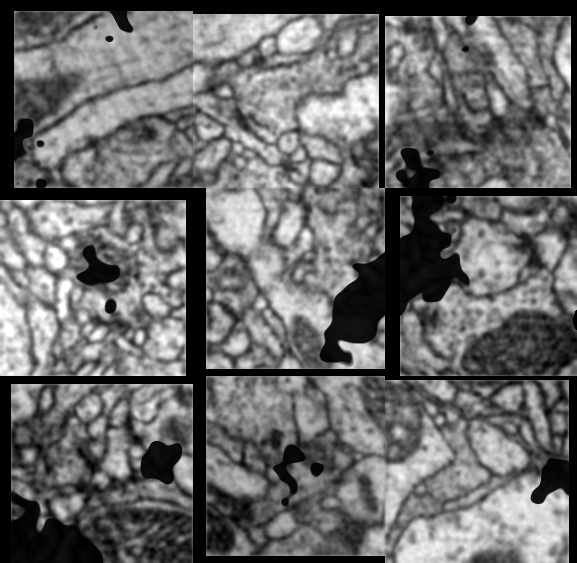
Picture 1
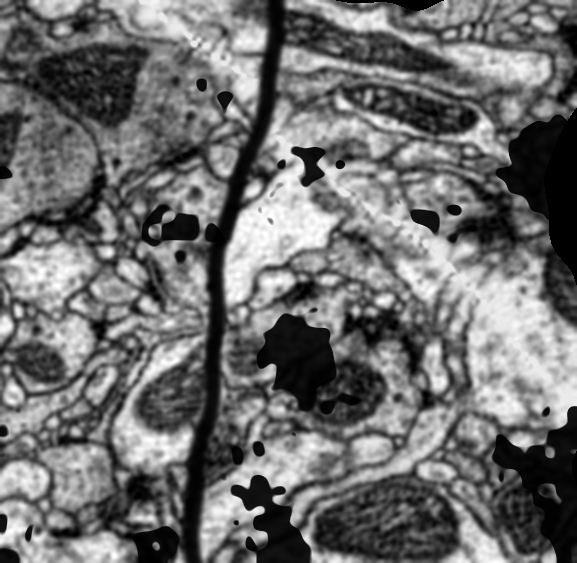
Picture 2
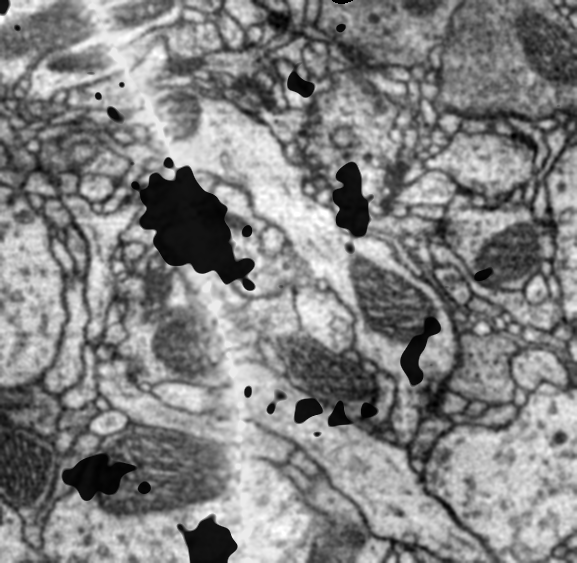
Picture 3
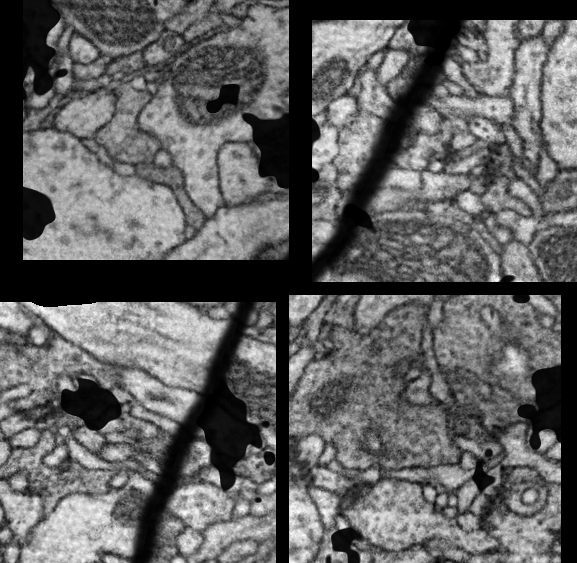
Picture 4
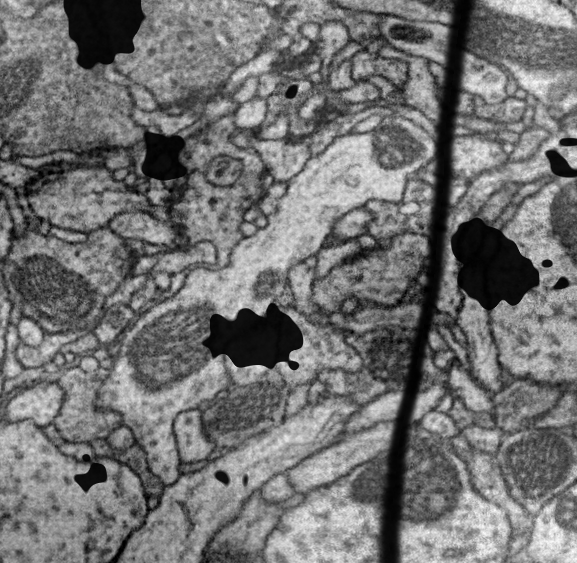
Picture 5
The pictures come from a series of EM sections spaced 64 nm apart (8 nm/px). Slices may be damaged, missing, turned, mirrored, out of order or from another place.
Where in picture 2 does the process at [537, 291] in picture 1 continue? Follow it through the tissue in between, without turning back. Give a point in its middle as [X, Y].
[45, 355]

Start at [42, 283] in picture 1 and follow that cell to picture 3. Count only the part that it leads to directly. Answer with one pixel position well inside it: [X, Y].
[75, 243]

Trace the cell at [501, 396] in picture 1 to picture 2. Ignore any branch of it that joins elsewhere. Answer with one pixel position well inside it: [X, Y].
[13, 396]

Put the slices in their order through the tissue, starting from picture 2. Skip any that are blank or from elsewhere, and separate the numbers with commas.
2, 3, 5, 4, 1

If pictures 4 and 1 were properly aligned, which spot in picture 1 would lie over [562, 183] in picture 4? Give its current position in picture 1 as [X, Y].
[16, 450]

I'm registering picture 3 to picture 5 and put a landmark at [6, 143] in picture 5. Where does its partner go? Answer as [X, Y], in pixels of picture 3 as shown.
[554, 104]

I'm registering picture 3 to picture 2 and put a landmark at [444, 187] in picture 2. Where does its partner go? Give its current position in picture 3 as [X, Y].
[86, 129]

